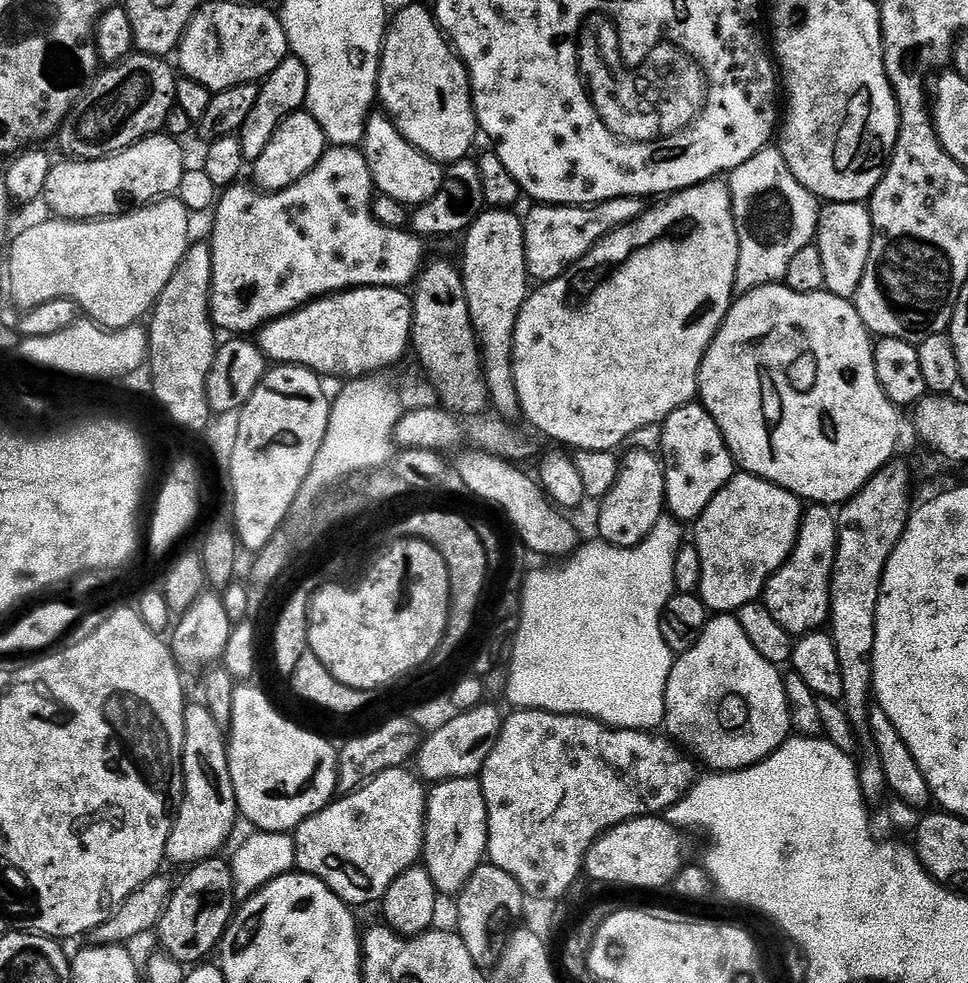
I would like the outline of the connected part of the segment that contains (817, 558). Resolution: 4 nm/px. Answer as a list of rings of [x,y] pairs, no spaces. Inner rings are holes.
[[[812,504],[803,509],[796,544],[788,560],[764,585],[762,602],[774,614],[793,638],[823,629],[832,611],[832,571],[836,561],[836,546],[840,543],[836,529],[837,513],[823,504]]]

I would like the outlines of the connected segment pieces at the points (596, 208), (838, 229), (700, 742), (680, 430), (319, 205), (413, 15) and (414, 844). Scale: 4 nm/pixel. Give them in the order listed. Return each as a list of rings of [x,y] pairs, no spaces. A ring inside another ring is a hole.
[[[623,196],[607,200],[601,204],[590,204],[587,206],[532,206],[528,216],[523,217],[524,222],[524,249],[526,250],[526,266],[529,277],[536,282],[547,282],[556,280],[563,276],[573,264],[578,263],[581,258],[598,243],[603,236],[609,236],[614,230],[618,230],[624,224],[630,224],[639,219],[646,211],[645,201],[638,196]]]
[[[825,203],[820,210],[814,241],[822,254],[822,267],[826,274],[825,289],[843,300],[852,300],[862,282],[866,262],[872,245],[872,213],[863,203]]]
[[[713,615],[698,642],[691,650],[681,653],[673,661],[670,678],[667,679],[663,725],[671,739],[693,757],[698,756],[714,772],[733,772],[749,768],[776,752],[789,739],[792,716],[785,698],[783,675],[777,665],[767,662],[751,645],[735,615]]]
[[[699,402],[684,404],[664,419],[659,459],[664,465],[664,503],[677,521],[695,522],[710,506],[714,494],[722,490],[737,475],[738,465],[726,446],[718,422],[710,418]]]
[[[356,146],[351,148],[329,147],[324,156],[314,166],[314,170],[307,172],[294,186],[283,188],[280,192],[265,192],[252,186],[247,188],[244,182],[237,182],[232,187],[223,189],[214,209],[216,221],[212,224],[212,237],[210,237],[212,245],[212,303],[210,305],[210,315],[213,325],[221,333],[228,332],[224,334],[252,334],[263,328],[268,321],[276,320],[279,316],[287,316],[288,313],[295,312],[297,308],[302,308],[311,301],[319,300],[321,296],[343,292],[350,288],[400,288],[401,286],[411,285],[422,268],[420,259],[424,256],[424,248],[420,245],[423,244],[421,237],[404,228],[387,228],[378,223],[372,216],[373,199],[372,172],[368,169],[363,151]]]
[[[423,3],[408,4],[400,13],[391,17],[388,25],[388,30],[384,34],[384,52],[380,55],[380,82],[378,85],[378,100],[382,105],[384,103],[383,111],[392,117],[396,124],[397,130],[410,141],[410,143],[420,152],[425,152],[429,158],[439,162],[444,166],[451,166],[457,160],[463,160],[469,155],[468,152],[472,148],[472,143],[478,137],[478,125],[476,123],[476,111],[472,105],[472,84],[468,81],[468,69],[464,66],[464,61],[456,55],[449,39],[440,31],[440,26],[436,22],[436,17],[432,15],[431,11]]]
[[[401,766],[373,776],[355,792],[333,799],[327,808],[300,823],[294,829],[296,868],[307,872],[309,876],[319,878],[335,896],[339,896],[349,906],[372,904],[375,900],[376,903],[383,901],[394,878],[413,867],[424,851],[426,788],[423,788],[425,785],[415,775],[412,777],[408,770],[407,767]]]

